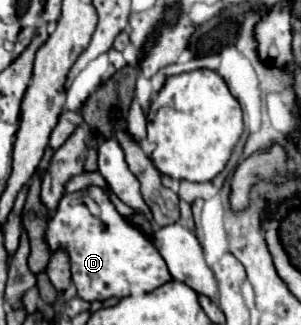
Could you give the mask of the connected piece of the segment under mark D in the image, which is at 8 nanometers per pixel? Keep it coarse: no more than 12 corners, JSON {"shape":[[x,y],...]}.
{"shape":[[92,186],[46,230],[80,298],[140,296],[172,280],[150,238]]}

